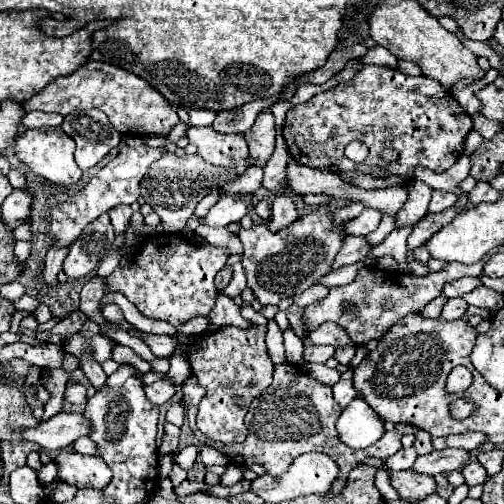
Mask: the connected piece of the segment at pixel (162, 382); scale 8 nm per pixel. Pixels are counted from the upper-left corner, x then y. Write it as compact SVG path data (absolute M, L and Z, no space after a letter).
M159 379L159 381L151 383L151 385L145 385L145 393L147 393L147 399L149 399L151 403L163 405L163 403L167 403L167 401L173 399L175 387L177 387L177 385L175 385L173 381L169 381L169 379Z

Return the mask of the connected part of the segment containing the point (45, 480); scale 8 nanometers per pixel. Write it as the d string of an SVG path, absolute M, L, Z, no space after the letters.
M49 461L47 465L43 465L39 471L37 471L37 479L41 481L43 487L47 487L51 481L55 481L57 477L57 463L55 461Z

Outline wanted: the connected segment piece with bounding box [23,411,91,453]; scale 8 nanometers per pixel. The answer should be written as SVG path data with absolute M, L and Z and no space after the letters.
M57 413L47 423L39 423L39 427L25 429L23 437L29 441L35 441L41 445L41 449L47 449L49 453L65 449L73 445L79 437L89 435L91 423L85 419L83 413Z

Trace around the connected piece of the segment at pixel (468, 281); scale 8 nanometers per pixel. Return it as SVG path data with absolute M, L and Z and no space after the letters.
M461 277L457 281L447 283L445 289L443 289L443 295L445 297L463 297L465 293L473 291L477 285L481 285L479 277Z

